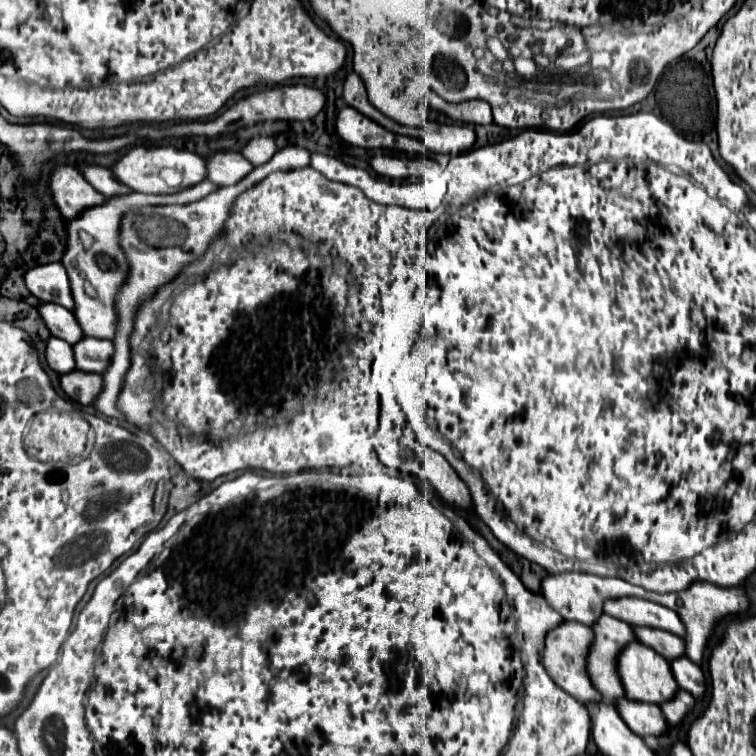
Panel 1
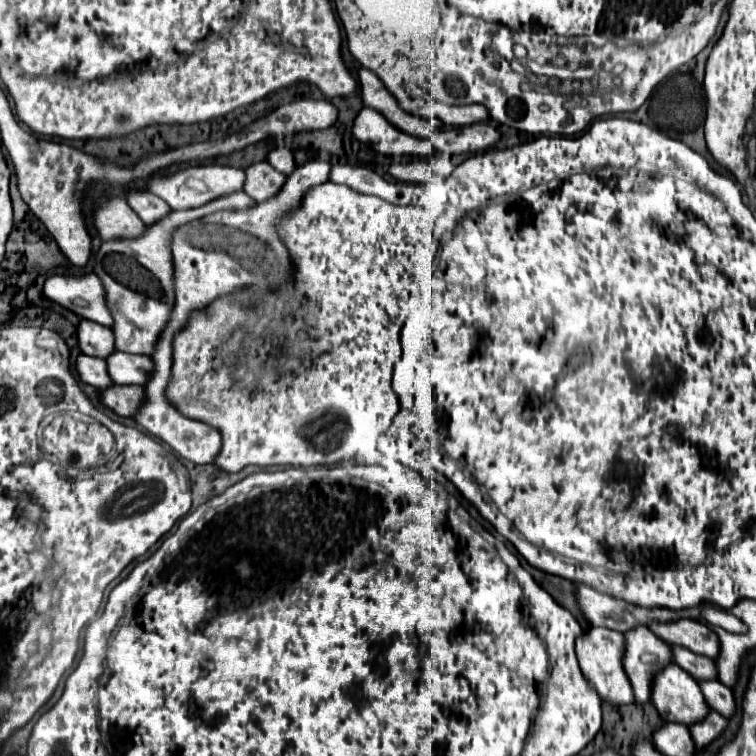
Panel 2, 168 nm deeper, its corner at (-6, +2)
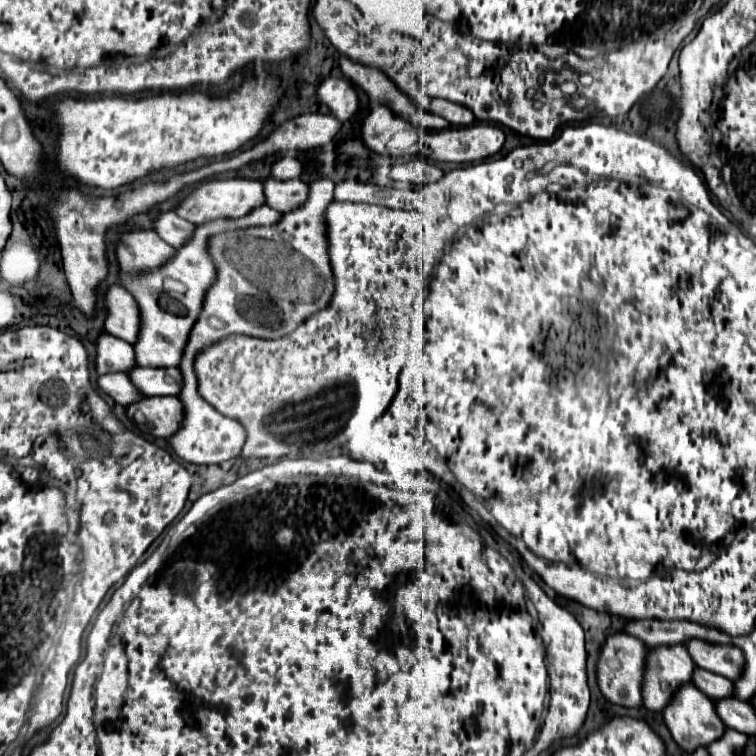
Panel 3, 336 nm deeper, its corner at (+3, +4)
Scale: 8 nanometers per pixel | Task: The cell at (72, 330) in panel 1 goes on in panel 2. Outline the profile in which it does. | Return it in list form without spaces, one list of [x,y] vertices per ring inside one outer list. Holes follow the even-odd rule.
[[[81,320],[77,328],[77,338],[79,346],[87,356],[95,358],[107,358],[107,354],[115,352],[115,336],[109,328],[99,326],[97,322],[91,320]]]

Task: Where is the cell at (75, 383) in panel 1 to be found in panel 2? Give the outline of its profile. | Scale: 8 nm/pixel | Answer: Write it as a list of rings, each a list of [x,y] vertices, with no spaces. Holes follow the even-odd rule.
[[[111,386],[103,394],[103,402],[119,416],[133,418],[145,400],[145,388],[141,386]]]

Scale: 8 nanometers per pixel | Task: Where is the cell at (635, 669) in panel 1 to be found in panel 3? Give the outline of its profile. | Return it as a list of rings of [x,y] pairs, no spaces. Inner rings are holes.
[[[692,682],[682,684],[674,692],[670,702],[662,710],[662,718],[668,730],[672,732],[672,738],[678,742],[678,746],[686,748],[688,752],[692,752],[698,746],[710,744],[710,740],[716,740],[718,736],[722,736],[722,728],[726,728],[722,726],[722,720],[718,720],[718,714],[714,712],[714,704],[710,704],[710,698],[706,698]]]

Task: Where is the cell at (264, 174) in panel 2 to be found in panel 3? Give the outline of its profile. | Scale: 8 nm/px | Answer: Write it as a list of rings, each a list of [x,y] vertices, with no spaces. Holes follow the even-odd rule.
[[[266,176],[262,186],[266,204],[278,212],[286,212],[294,208],[294,204],[302,204],[302,196],[306,196],[306,184],[302,180],[276,180]]]

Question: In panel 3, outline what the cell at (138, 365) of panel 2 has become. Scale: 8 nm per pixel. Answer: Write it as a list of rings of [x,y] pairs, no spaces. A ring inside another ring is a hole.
[[[134,366],[128,370],[128,378],[144,396],[176,396],[180,388],[178,368]]]

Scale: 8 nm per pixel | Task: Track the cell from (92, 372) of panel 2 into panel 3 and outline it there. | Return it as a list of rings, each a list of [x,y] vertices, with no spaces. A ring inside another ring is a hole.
[[[108,372],[108,374],[102,374],[98,378],[98,386],[102,392],[106,392],[114,402],[126,406],[126,404],[132,404],[136,402],[142,394],[130,386],[130,382],[126,380],[126,374],[122,372]]]

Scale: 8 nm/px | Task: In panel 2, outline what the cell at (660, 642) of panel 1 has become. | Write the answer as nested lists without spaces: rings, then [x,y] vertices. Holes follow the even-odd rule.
[[[673,646],[673,656],[675,656],[675,664],[681,666],[685,672],[689,672],[697,682],[699,682],[699,678],[715,678],[717,680],[717,674],[715,674],[717,666],[715,666],[715,662],[707,660],[705,656],[693,654],[683,646]]]

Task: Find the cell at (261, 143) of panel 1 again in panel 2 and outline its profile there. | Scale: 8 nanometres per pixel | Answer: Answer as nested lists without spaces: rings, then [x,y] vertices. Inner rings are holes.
[[[277,148],[277,150],[269,152],[267,162],[269,162],[275,170],[279,170],[279,172],[283,172],[283,174],[287,174],[287,170],[295,170],[293,152],[287,150],[287,148]]]

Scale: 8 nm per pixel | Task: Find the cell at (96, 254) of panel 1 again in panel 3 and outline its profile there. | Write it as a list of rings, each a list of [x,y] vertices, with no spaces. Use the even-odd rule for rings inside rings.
[[[212,220],[198,224],[190,236],[190,240],[174,250],[174,256],[168,258],[160,268],[150,272],[124,272],[118,270],[118,282],[126,288],[140,310],[140,330],[134,346],[136,364],[152,366],[152,368],[168,368],[178,366],[182,346],[190,332],[190,324],[194,324],[194,316],[198,316],[198,304],[202,302],[202,292],[210,288],[214,282],[214,264],[210,264],[210,256],[206,252],[206,240],[214,232],[234,230],[234,226],[222,226],[222,220]]]

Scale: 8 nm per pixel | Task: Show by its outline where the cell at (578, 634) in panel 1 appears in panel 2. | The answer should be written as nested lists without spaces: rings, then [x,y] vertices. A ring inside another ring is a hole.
[[[589,628],[583,638],[577,638],[577,658],[583,676],[597,688],[601,700],[611,704],[635,702],[631,682],[627,682],[627,674],[623,674],[623,634],[611,628]]]

